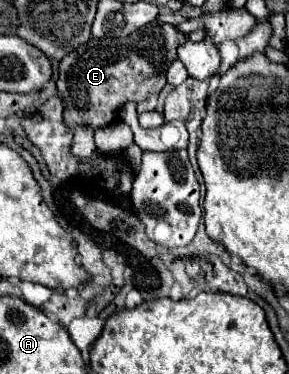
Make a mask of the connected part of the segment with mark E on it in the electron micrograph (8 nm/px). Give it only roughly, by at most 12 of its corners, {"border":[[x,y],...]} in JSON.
{"border":[[156,21],[60,61],[68,127],[166,85],[186,39]]}

